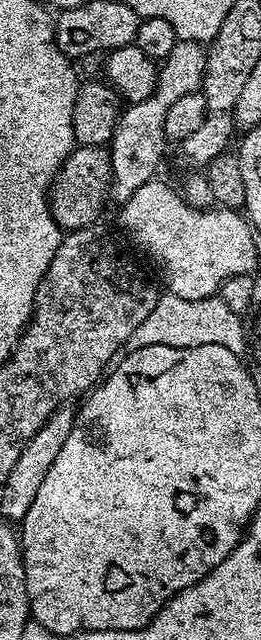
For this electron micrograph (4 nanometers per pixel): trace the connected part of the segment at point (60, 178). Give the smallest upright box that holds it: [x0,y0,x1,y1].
[50,147,110,232]

